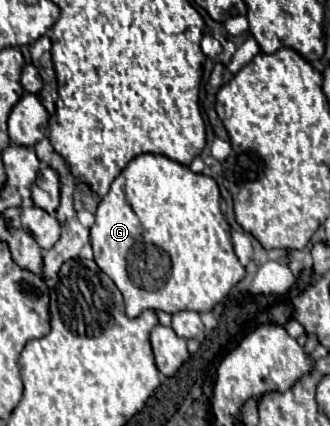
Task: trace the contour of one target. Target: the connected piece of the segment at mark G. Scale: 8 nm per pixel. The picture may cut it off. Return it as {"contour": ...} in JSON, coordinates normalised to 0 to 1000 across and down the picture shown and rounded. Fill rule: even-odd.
{"contour":[[[424,362],[412,366],[400,380],[388,380],[388,390],[364,404],[364,413],[339,427],[333,451],[303,469],[297,493],[291,493],[291,521],[273,535],[279,554],[279,582],[285,582],[285,610],[303,624],[309,638],[321,638],[352,671],[364,676],[376,709],[382,709],[382,742],[388,746],[412,746],[424,732],[436,732],[442,723],[461,728],[497,728],[509,737],[533,737],[552,728],[588,728],[588,732],[630,732],[642,728],[697,681],[715,662],[727,662],[739,653],[739,624],[727,620],[721,601],[709,596],[709,582],[697,573],[697,531],[667,493],[667,451],[661,451],[661,432],[648,427],[648,418],[618,413],[618,408],[588,408],[570,390],[527,380],[491,362]]]}

